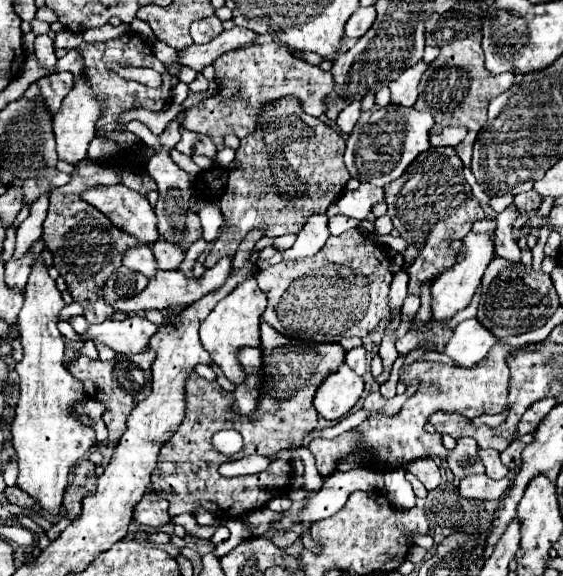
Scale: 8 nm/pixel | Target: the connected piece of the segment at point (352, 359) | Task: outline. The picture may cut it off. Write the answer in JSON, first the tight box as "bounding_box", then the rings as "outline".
{"bounding_box":[345,346,367,376],"outline":[[[357,346],[353,350],[347,352],[347,358],[345,358],[345,364],[349,364],[359,376],[365,374],[367,370],[367,360],[365,360],[365,346]]]}

